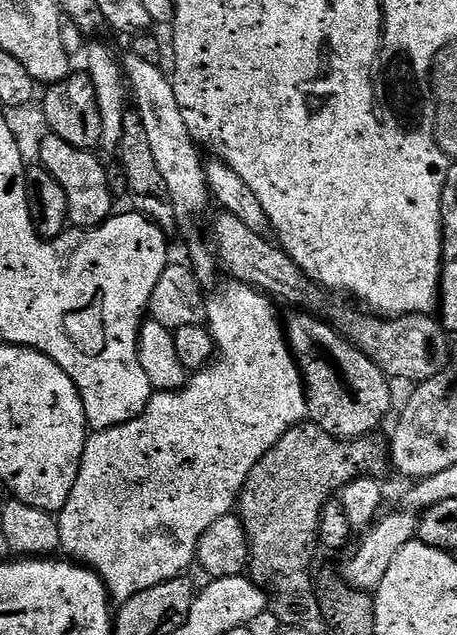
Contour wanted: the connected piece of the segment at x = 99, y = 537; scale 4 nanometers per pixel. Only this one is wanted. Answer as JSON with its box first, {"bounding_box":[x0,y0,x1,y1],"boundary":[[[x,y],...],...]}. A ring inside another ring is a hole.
{"bounding_box":[59,282,309,604],"boundary":[[[226,282],[226,287],[214,299],[208,300],[207,330],[212,335],[215,358],[208,365],[200,368],[179,391],[158,391],[145,407],[145,412],[135,417],[130,423],[112,427],[106,431],[93,431],[86,441],[85,470],[75,481],[67,505],[59,513],[61,524],[61,551],[72,557],[78,564],[94,571],[103,582],[105,589],[118,604],[127,602],[131,597],[143,593],[152,587],[158,587],[172,579],[184,576],[189,566],[194,566],[197,558],[197,546],[200,538],[208,533],[221,518],[228,516],[235,507],[247,477],[257,463],[266,458],[276,448],[277,443],[298,423],[306,422],[309,415],[309,400],[306,384],[301,378],[301,368],[289,348],[283,319],[277,316],[274,300],[248,283]]]}

